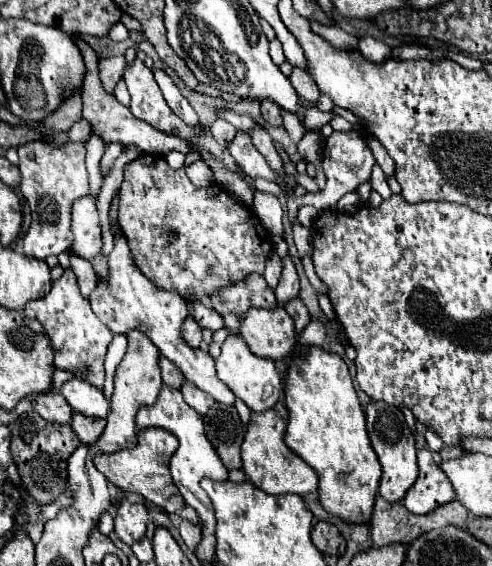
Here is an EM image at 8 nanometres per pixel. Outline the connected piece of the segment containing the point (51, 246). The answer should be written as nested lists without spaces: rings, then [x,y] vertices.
[[[28,142],[18,148],[18,168],[22,174],[20,192],[28,200],[32,212],[32,226],[24,236],[24,254],[44,260],[46,256],[66,252],[72,246],[70,210],[76,198],[89,192],[89,175],[84,166],[86,146],[82,142],[66,142],[62,146],[50,146],[46,142]]]

